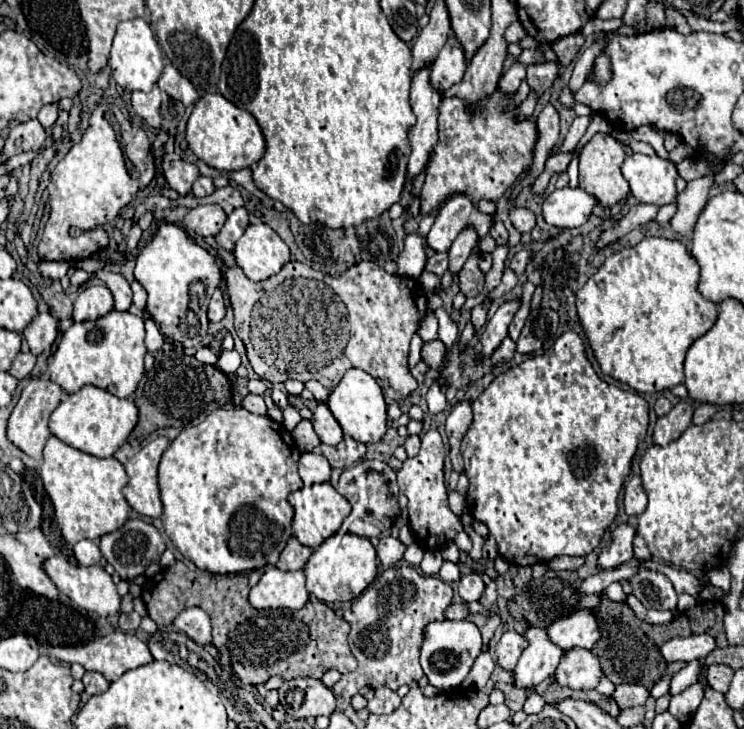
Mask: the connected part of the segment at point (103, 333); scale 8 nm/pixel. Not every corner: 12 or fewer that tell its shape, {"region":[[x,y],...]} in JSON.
{"region":[[129,311],[73,323],[47,363],[63,391],[131,397],[145,327]]}

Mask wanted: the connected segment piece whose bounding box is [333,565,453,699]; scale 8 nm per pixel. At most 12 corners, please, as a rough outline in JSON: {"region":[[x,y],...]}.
{"region":[[411,565],[345,607],[359,667],[333,687],[419,681],[423,627],[453,589]]}

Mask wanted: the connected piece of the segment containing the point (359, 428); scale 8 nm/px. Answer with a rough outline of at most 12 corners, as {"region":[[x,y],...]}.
{"region":[[351,369],[327,407],[355,441],[379,443],[387,405],[377,381]]}

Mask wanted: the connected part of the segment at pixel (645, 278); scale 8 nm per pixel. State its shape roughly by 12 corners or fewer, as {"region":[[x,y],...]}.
{"region":[[645,237],[577,291],[605,375],[683,383],[717,321],[683,241]]}

